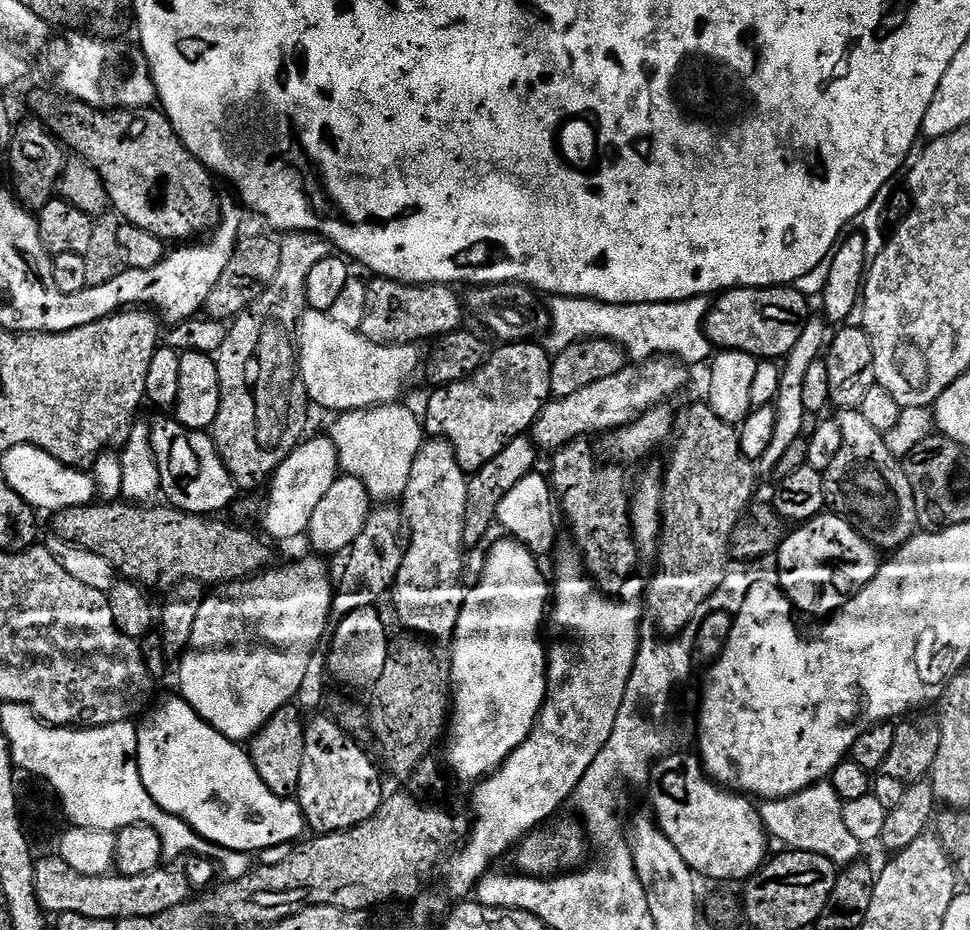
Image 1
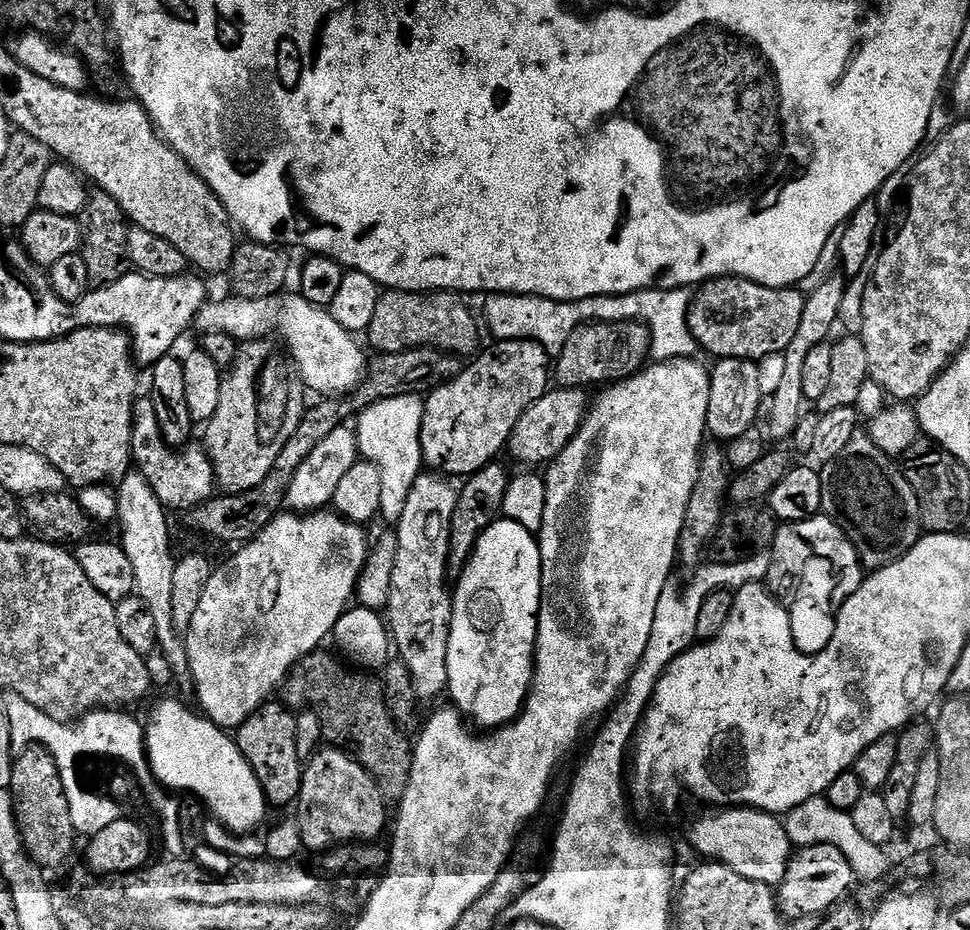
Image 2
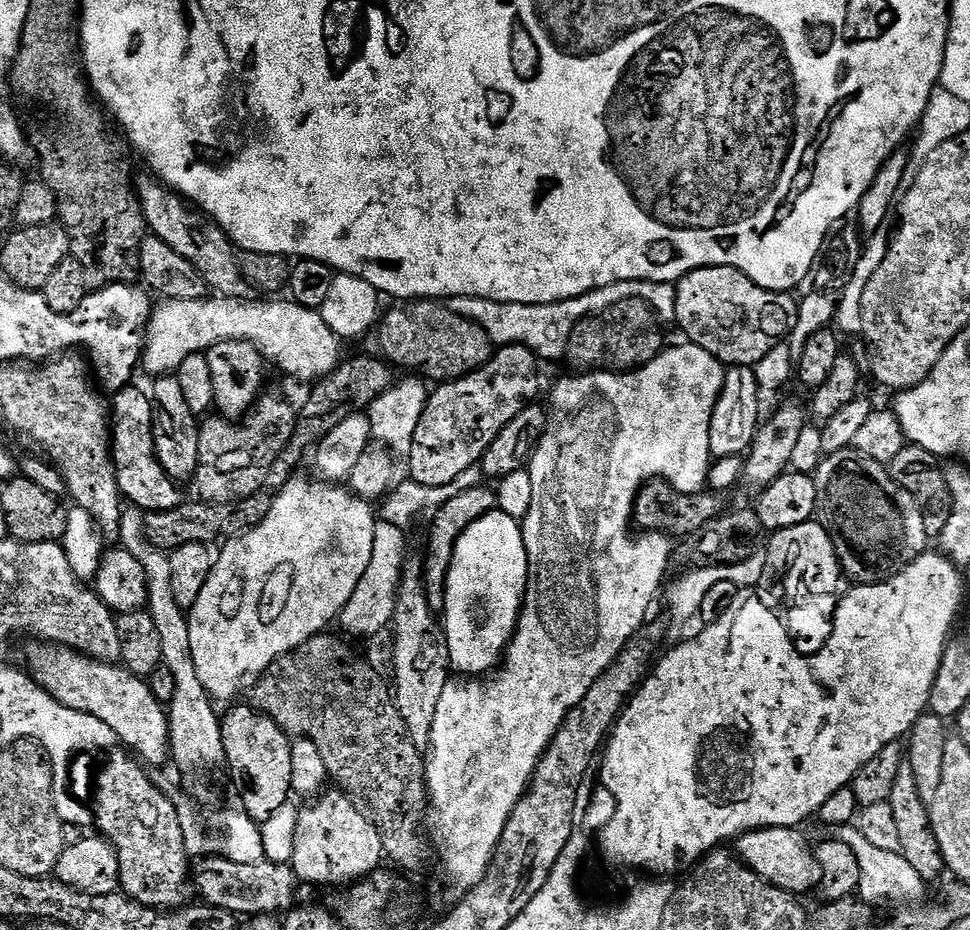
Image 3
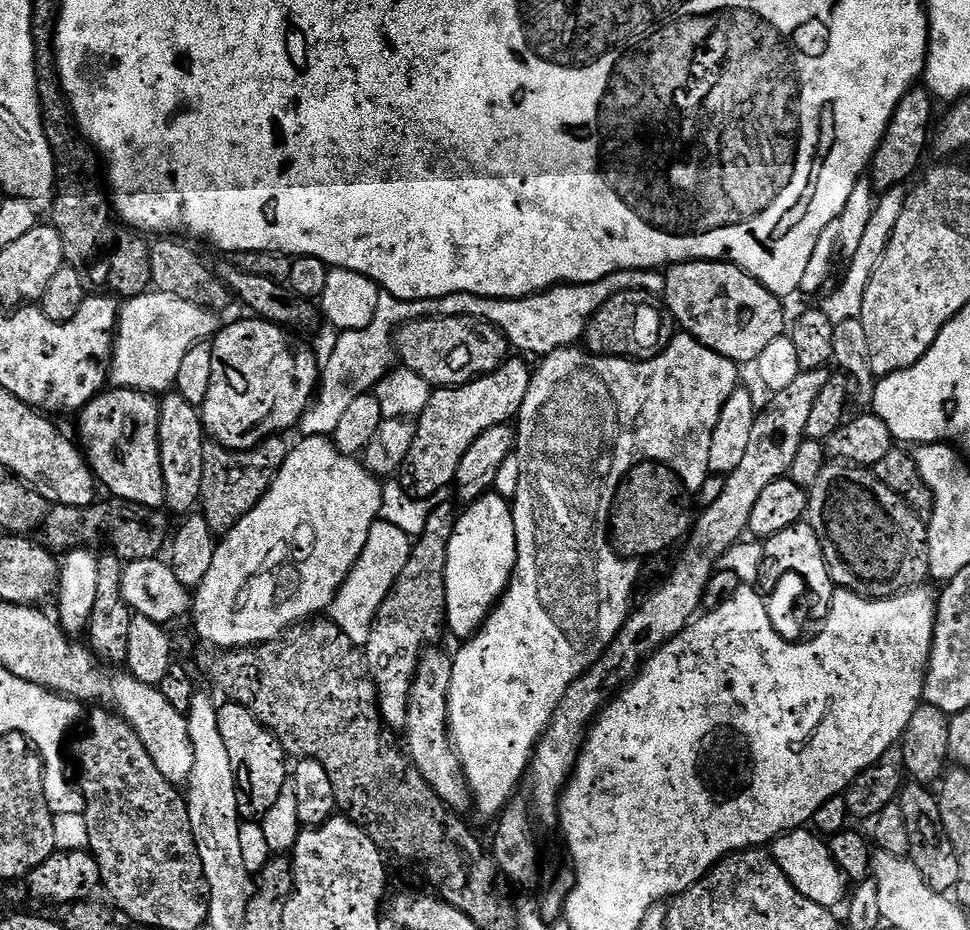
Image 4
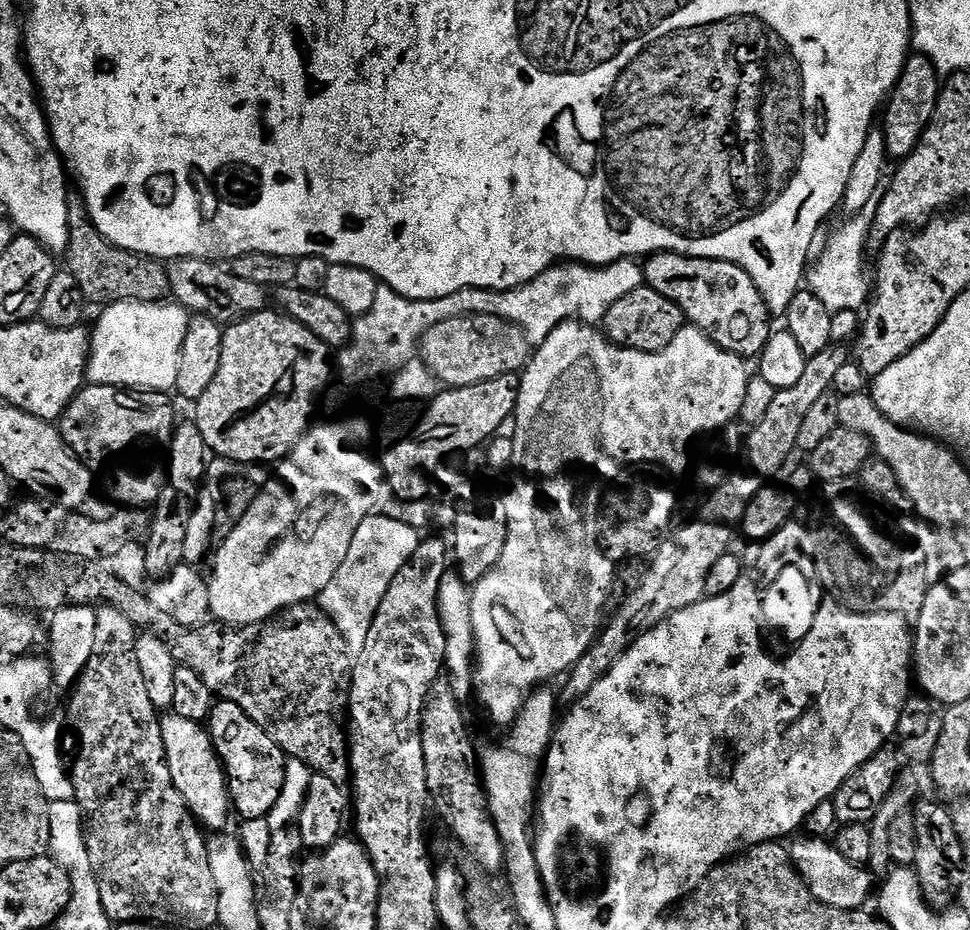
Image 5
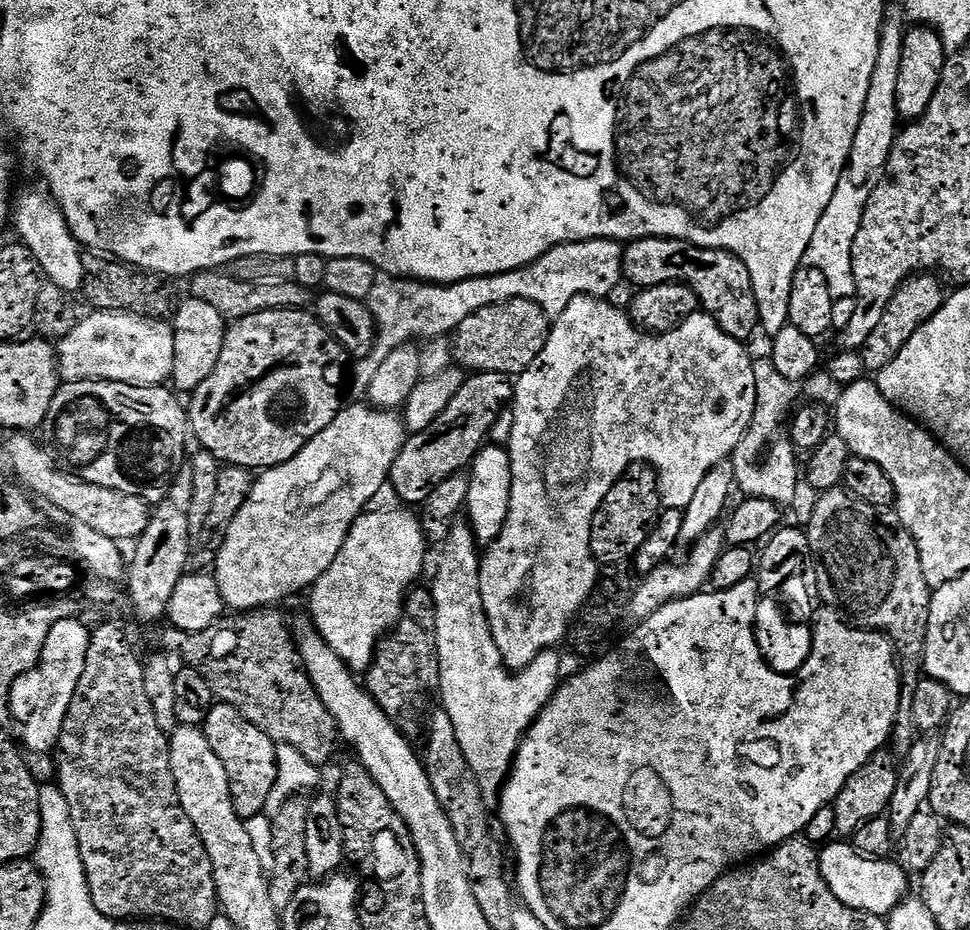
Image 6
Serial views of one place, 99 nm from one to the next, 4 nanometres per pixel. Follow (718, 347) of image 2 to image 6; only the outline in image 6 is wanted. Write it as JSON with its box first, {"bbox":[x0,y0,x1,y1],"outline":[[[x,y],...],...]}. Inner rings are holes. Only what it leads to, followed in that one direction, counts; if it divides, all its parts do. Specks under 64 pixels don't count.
{"bbox":[623,236,760,342],"outline":[[[651,236],[641,240],[633,240],[624,248],[623,279],[636,284],[637,289],[658,286],[659,284],[685,284],[698,294],[702,301],[703,311],[712,316],[730,334],[730,338],[741,342],[748,342],[752,331],[760,328],[760,302],[756,298],[756,291],[752,285],[750,270],[732,252],[723,252],[721,248],[699,248],[689,240],[675,240],[665,236]]]}

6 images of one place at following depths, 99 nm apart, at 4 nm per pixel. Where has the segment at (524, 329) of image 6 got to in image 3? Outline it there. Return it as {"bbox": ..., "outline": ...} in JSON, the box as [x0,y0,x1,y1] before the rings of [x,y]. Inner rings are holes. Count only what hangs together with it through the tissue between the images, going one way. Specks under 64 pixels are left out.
{"bbox":[378,298,492,382],"outline":[[[432,298],[397,303],[383,313],[378,324],[379,351],[393,365],[417,368],[429,381],[447,382],[478,370],[492,357],[492,339],[482,326],[472,323],[448,308],[447,303]]]}

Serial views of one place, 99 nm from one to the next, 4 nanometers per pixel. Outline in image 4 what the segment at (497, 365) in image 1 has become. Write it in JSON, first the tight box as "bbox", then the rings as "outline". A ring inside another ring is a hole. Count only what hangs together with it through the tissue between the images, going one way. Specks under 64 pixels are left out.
{"bbox":[398,358,533,498],"outline":[[[509,358],[504,361],[498,370],[480,376],[469,384],[459,384],[457,388],[436,388],[433,391],[426,410],[420,413],[416,424],[416,437],[414,446],[410,446],[410,454],[406,454],[406,462],[398,473],[398,480],[404,483],[403,491],[413,498],[431,498],[436,491],[449,487],[456,479],[458,462],[462,462],[462,454],[470,450],[470,442],[478,438],[490,426],[498,426],[515,421],[520,415],[520,407],[526,398],[526,390],[530,390],[533,369],[528,368],[527,359]]]}

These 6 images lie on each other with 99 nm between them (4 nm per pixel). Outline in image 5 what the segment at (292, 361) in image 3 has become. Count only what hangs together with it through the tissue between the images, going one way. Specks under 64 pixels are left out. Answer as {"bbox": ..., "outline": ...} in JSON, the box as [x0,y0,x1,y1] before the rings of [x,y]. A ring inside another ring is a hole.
{"bbox":[88,302,190,393],"outline":[[[114,302],[90,328],[88,346],[88,384],[101,384],[125,390],[147,390],[171,393],[178,382],[178,366],[182,358],[182,342],[190,313],[175,302]]]}

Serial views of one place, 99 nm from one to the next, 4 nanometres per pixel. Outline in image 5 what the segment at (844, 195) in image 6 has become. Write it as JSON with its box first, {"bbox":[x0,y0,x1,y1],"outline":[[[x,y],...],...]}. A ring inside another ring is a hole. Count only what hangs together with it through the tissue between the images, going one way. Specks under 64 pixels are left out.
{"bbox":[806,199,876,313],"outline":[[[875,199],[868,200],[860,208],[857,216],[852,216],[832,237],[828,240],[828,245],[820,252],[820,257],[815,257],[814,263],[811,265],[810,271],[806,276],[807,291],[815,293],[821,299],[822,306],[826,306],[826,310],[835,313],[842,310],[852,310],[860,312],[861,309],[869,303],[870,300],[870,272],[864,269],[864,247],[870,244],[872,235],[872,223],[876,221]]]}

